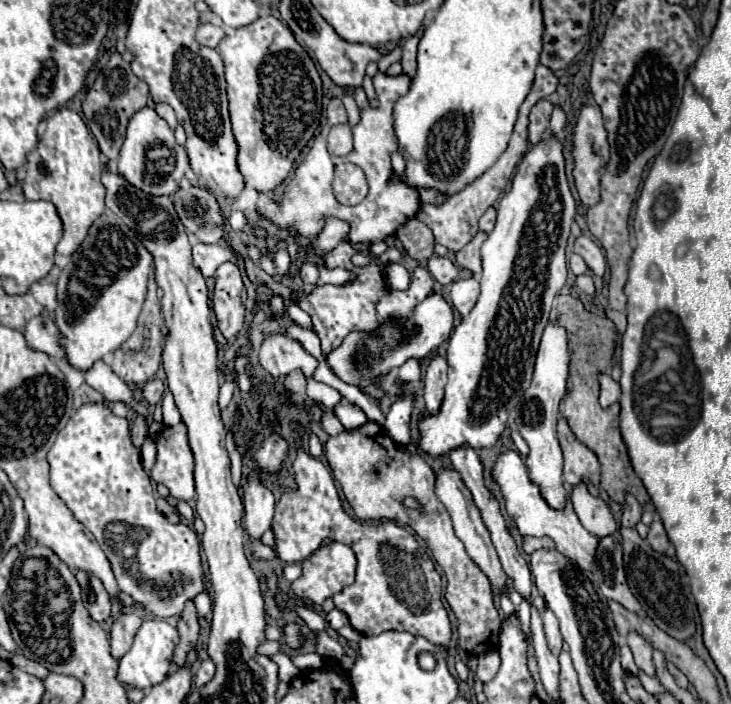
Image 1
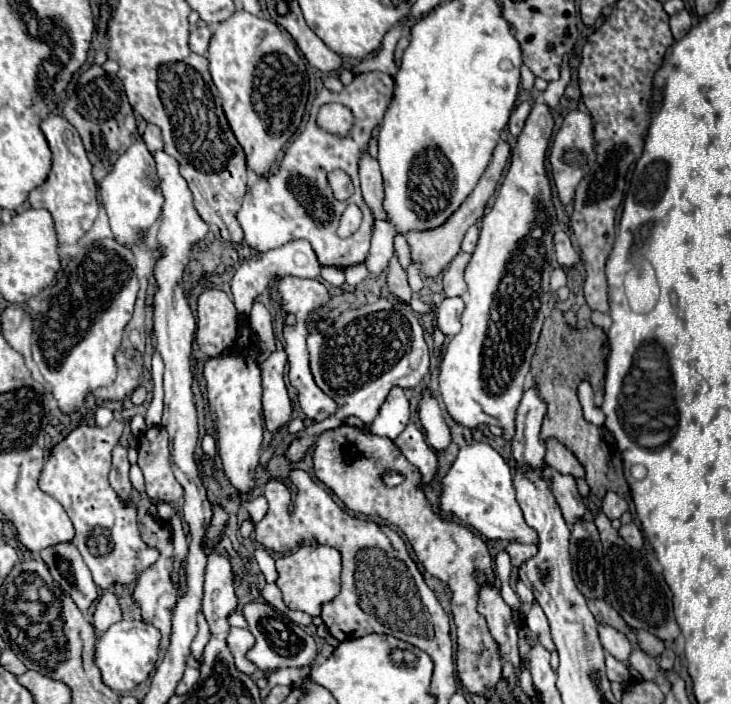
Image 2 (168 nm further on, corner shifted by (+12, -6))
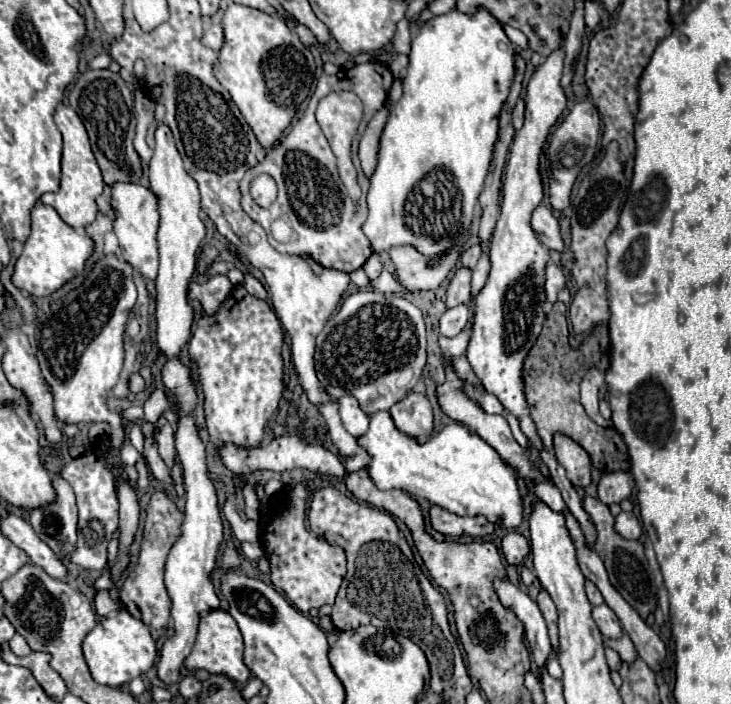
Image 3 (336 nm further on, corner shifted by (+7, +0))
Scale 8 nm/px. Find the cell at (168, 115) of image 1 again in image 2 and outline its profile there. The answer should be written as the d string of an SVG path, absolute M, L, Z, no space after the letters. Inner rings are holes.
M148 124L148 128L144 130L144 144L148 144L150 152L156 152L162 148L162 136L160 136L160 128L154 124Z

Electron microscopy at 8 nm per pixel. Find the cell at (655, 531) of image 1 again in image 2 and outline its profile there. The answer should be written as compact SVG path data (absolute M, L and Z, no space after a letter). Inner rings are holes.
M634 522L620 526L618 534L622 536L622 540L624 540L628 546L632 546L632 548L636 548L636 550L640 550L642 544L644 544L644 534L642 534L642 530L640 530Z

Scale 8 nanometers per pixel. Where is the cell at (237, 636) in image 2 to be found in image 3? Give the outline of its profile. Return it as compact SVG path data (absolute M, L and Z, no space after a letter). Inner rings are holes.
M211 610L201 616L199 634L193 646L193 652L185 658L185 668L191 672L207 670L209 674L227 674L235 682L247 682L251 672L243 662L243 636L239 632L237 622L225 610Z

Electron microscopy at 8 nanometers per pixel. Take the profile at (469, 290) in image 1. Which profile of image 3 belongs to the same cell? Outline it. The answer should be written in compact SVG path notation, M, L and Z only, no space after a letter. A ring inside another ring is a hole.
M459 304L459 306L455 306L455 308L445 310L445 314L443 314L441 320L439 320L441 334L445 334L445 336L449 336L449 338L461 334L461 332L467 328L469 316L471 316L471 310L469 310L467 304Z

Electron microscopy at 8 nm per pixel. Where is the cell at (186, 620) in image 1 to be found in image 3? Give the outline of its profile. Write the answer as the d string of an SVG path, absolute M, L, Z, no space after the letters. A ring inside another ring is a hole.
M155 492L149 500L149 506L147 506L145 532L143 532L143 542L141 542L137 566L131 570L129 578L123 582L121 592L119 592L119 598L125 604L125 608L129 612L131 610L135 612L135 608L137 608L143 622L151 626L153 638L165 636L167 626L169 626L171 602L169 602L169 596L167 596L167 590L163 584L163 572L165 572L165 560L169 556L169 550L173 548L173 544L181 536L181 522L183 522L183 514L177 510L175 502L171 502L165 492Z

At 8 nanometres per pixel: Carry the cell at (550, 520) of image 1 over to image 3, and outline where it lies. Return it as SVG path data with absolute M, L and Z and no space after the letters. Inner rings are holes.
M377 412L371 416L367 434L357 442L371 454L367 468L379 490L399 488L457 516L485 516L493 524L501 520L505 530L519 528L523 522L523 500L515 470L505 464L493 446L461 424L447 424L429 442L417 444L393 426L389 412Z

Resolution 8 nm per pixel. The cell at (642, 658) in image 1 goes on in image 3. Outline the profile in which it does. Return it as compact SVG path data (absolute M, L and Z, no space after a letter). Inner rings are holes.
M605 604L603 606L595 606L593 608L593 620L595 620L595 624L599 626L599 630L601 630L601 634L605 638L617 640L617 638L623 636L621 622L619 622L617 614L609 606L605 606Z

